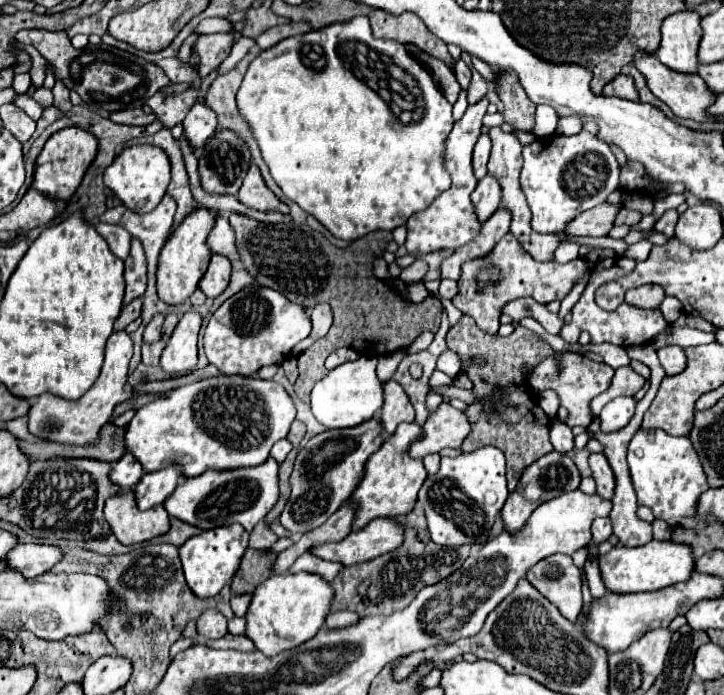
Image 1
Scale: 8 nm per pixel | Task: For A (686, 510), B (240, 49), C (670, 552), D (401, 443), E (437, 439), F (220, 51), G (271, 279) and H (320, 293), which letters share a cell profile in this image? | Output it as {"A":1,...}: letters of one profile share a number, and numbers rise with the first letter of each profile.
{"A":1,"B":2,"C":3,"D":4,"E":5,"F":6,"G":7,"H":7}

